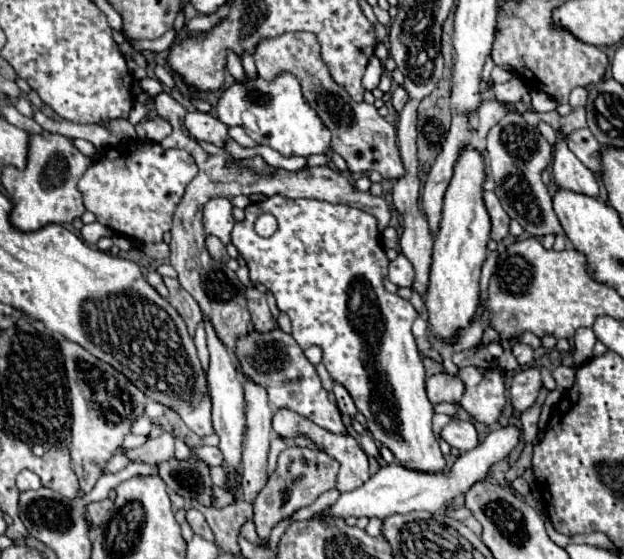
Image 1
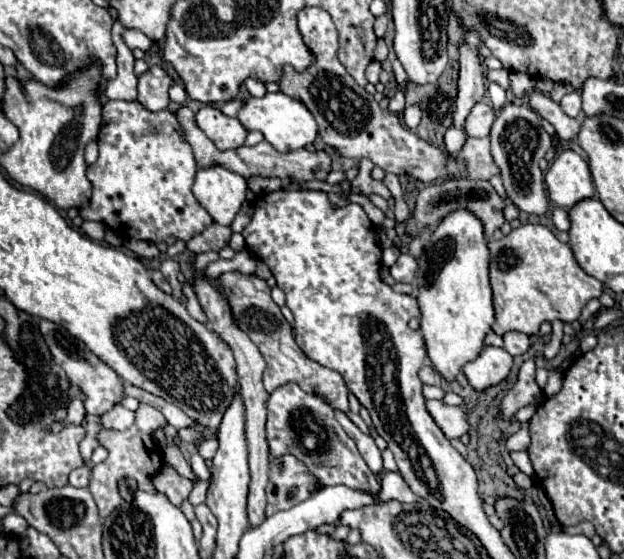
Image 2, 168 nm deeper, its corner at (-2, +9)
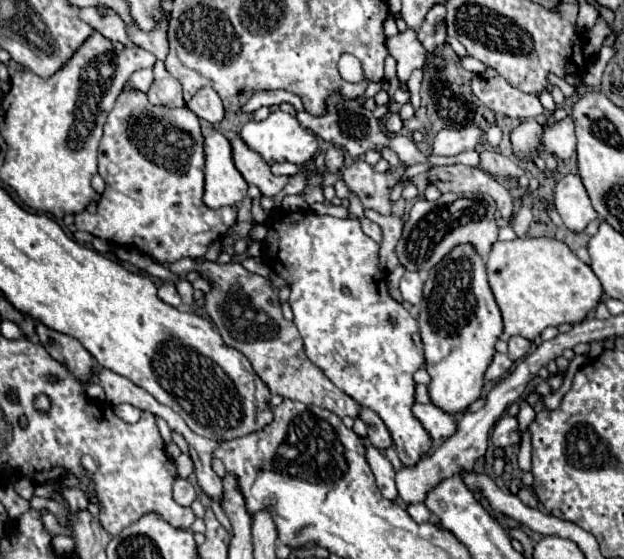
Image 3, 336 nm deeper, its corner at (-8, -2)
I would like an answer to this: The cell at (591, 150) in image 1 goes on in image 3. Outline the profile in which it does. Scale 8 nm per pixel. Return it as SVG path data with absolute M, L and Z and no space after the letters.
M491 67L479 75L473 75L471 89L483 105L511 119L527 119L543 113L543 105L537 95L517 91Z

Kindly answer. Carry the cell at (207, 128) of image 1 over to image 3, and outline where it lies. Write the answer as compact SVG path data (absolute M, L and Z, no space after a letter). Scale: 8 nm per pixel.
M233 139L231 147L233 147L235 167L239 169L239 173L247 183L259 187L263 197L275 197L287 185L289 177L275 177L269 165L255 151L249 151L249 147L241 143L241 139Z

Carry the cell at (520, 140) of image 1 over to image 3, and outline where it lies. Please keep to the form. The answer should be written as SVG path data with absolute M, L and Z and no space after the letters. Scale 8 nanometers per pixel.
M527 119L523 125L519 125L515 131L511 131L511 143L513 143L513 151L515 155L519 155L521 159L533 159L537 153L537 145L539 145L539 135L541 135L541 125L535 119Z

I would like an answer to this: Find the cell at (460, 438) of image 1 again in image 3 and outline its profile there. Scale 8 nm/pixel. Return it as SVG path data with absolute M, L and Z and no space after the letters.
M415 403L413 415L419 419L419 423L431 435L431 439L449 439L449 435L453 435L453 431L457 431L455 417L445 415L445 411L437 409L433 405Z

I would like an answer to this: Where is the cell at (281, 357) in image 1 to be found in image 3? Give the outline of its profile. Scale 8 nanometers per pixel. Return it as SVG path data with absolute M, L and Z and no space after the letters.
M367 447L367 461L377 477L377 485L385 499L395 501L397 499L397 487L395 487L395 469L389 463L389 459L375 447Z

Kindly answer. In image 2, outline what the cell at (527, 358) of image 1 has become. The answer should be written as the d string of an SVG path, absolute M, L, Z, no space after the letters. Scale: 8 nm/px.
M507 332L503 336L505 340L505 350L511 354L511 356L519 356L519 354L525 354L531 346L531 340L527 334L523 332Z

